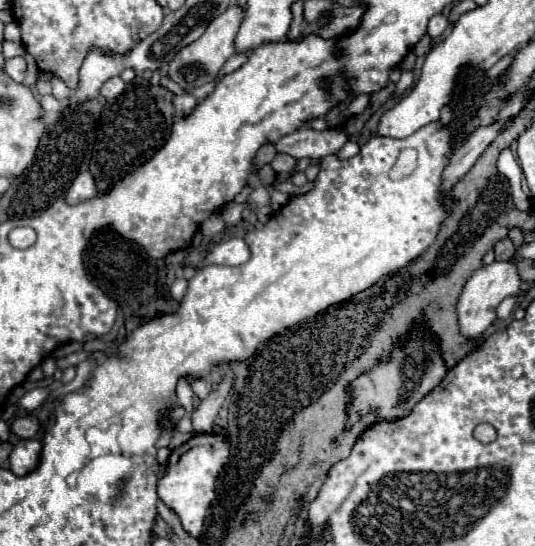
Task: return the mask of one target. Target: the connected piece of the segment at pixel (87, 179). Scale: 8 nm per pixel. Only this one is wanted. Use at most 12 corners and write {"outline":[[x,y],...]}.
{"outline":[[89,171],[75,177],[67,191],[67,203],[83,203],[95,197]]}

